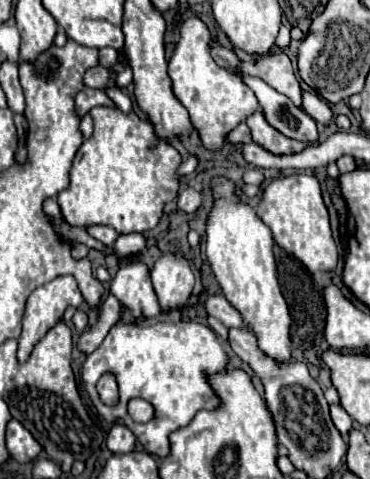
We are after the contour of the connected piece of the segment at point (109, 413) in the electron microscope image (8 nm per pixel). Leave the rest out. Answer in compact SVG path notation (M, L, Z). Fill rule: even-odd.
M121 319L111 327L103 343L97 351L87 355L81 367L81 383L89 393L97 413L109 423L127 425L137 441L145 447L147 453L157 457L169 455L169 433L177 431L195 417L201 409L213 409L219 405L213 389L207 383L207 375L219 373L227 369L227 353L223 345L217 341L215 333L201 323L195 321L161 321L161 323L145 323L131 321L123 323ZM103 373L111 373L119 385L119 405L109 407L101 403L95 385ZM133 397L141 397L151 401L157 417L149 423L135 423L127 415L127 403Z

